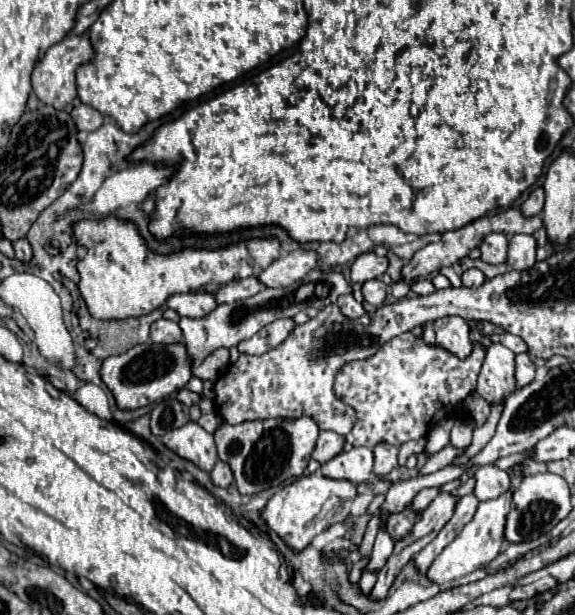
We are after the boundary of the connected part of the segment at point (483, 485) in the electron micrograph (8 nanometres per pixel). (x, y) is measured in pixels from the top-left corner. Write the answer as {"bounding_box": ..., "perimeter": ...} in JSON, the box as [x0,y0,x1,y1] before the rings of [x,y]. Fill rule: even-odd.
{"bounding_box":[474,465,512,501],"perimeter":[[[496,465],[478,467],[476,473],[474,473],[474,479],[476,479],[474,495],[476,495],[478,501],[496,499],[500,493],[504,493],[512,485],[508,471],[502,471]]]}

